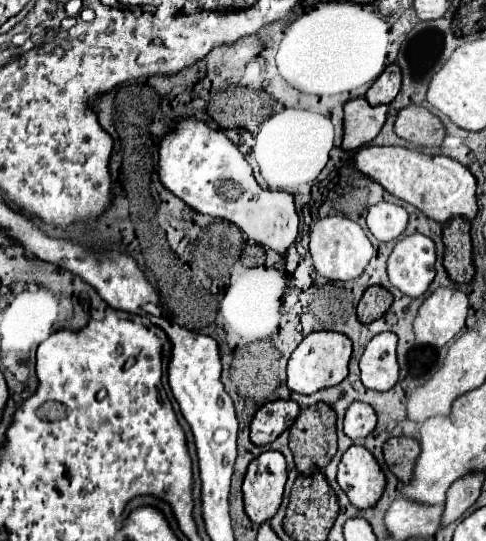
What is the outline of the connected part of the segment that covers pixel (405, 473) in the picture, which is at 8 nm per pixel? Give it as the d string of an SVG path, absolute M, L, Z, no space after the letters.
M407 436L391 438L383 446L383 456L385 456L385 462L387 462L389 470L403 484L407 484L411 480L411 472L413 472L413 466L415 466L415 460L417 460L419 452L421 452L419 442L415 438L407 438Z

